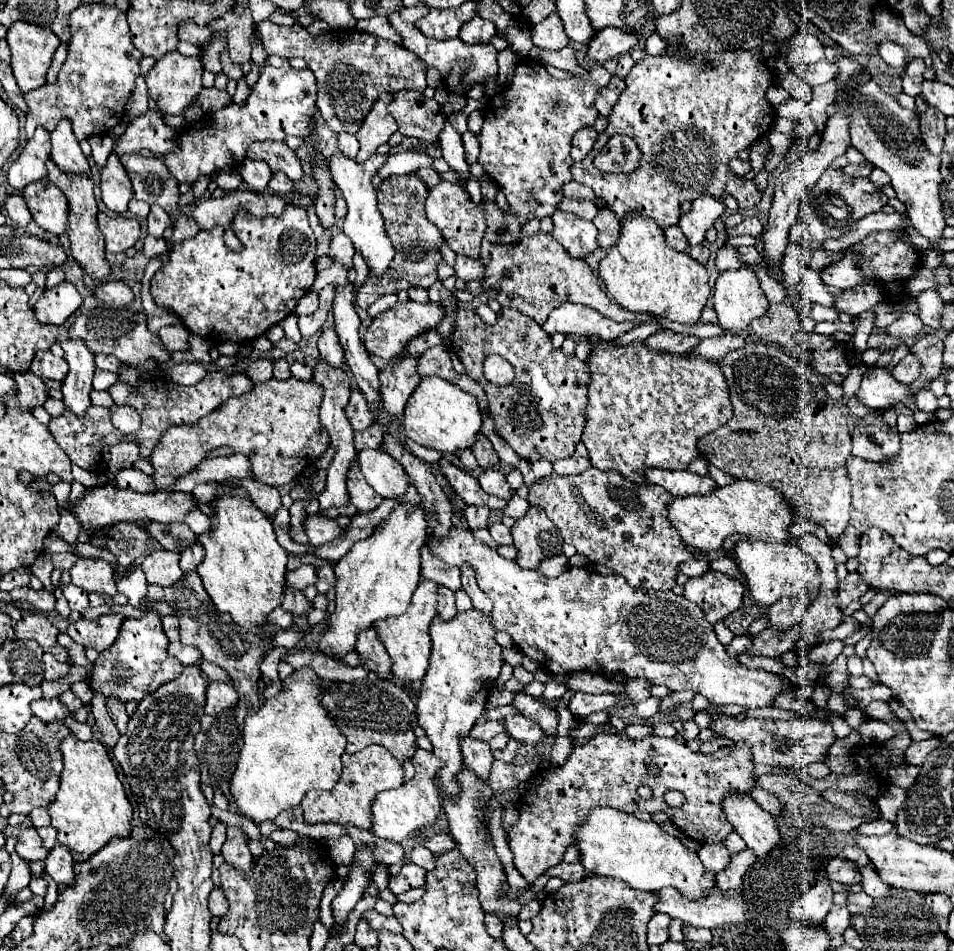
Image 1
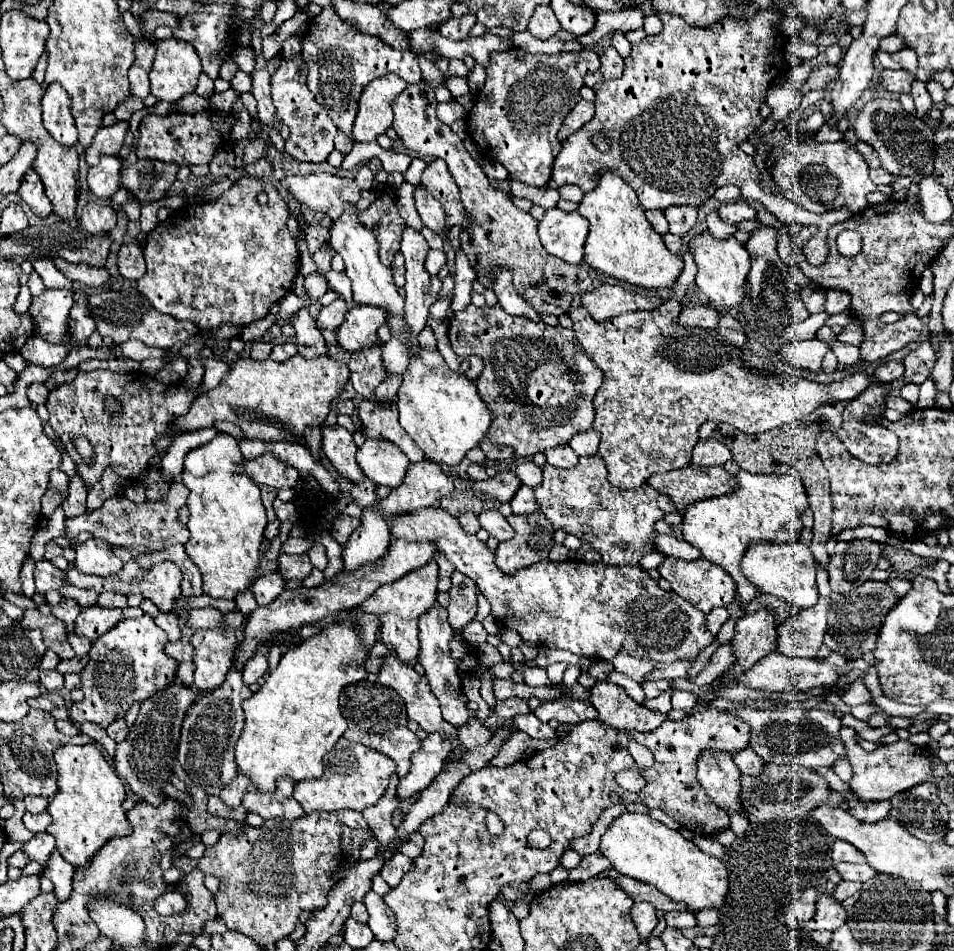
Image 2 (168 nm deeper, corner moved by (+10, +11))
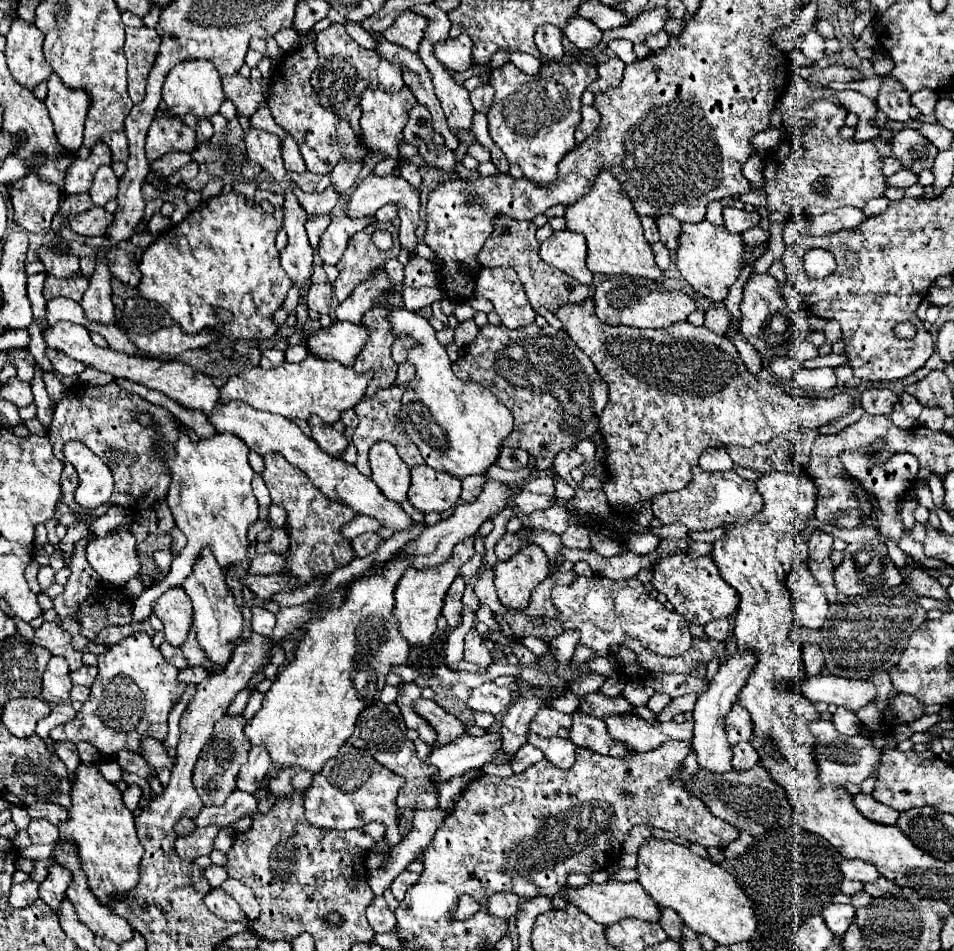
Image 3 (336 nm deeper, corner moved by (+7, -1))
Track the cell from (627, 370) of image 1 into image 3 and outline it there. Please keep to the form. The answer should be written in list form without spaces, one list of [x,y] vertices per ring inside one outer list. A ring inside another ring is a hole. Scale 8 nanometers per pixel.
[[[590,298],[580,304],[566,304],[556,312],[556,316],[564,324],[568,336],[586,356],[590,356],[590,360],[594,360],[596,370],[610,390],[610,402],[600,416],[598,430],[606,442],[606,470],[610,474],[604,492],[612,508],[618,512],[630,512],[632,506],[652,500],[660,492],[684,488],[692,478],[692,468],[698,466],[698,458],[706,448],[730,444],[750,448],[754,444],[766,444],[776,434],[786,436],[793,432],[793,436],[798,436],[804,428],[816,432],[820,426],[850,414],[854,408],[854,398],[850,394],[794,398],[782,388],[752,376],[736,346],[726,336],[718,336],[702,326],[692,326],[688,322],[652,330],[608,326],[594,314],[594,302]]]

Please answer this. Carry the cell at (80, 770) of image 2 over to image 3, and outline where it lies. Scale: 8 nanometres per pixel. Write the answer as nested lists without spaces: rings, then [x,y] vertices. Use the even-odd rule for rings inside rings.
[[[80,764],[72,780],[72,808],[68,820],[58,824],[60,840],[72,840],[80,852],[80,864],[88,874],[88,888],[102,902],[108,904],[110,896],[130,892],[138,882],[138,864],[144,848],[136,836],[134,814],[124,806],[122,792],[116,784],[108,782],[94,764]]]

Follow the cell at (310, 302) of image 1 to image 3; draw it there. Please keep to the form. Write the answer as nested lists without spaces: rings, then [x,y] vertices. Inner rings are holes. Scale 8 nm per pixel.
[[[312,284],[308,290],[308,308],[316,314],[328,314],[332,302],[332,286],[330,284]]]

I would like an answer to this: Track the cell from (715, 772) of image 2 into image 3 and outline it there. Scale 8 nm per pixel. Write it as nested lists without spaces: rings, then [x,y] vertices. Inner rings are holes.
[[[736,652],[730,656],[718,670],[712,682],[708,682],[708,690],[698,696],[696,706],[692,710],[694,714],[694,738],[692,738],[692,748],[696,752],[698,764],[702,770],[708,770],[712,774],[726,774],[732,770],[732,748],[726,740],[724,732],[724,716],[732,708],[732,704],[738,700],[740,690],[744,688],[752,668],[756,666],[756,654],[754,652]]]

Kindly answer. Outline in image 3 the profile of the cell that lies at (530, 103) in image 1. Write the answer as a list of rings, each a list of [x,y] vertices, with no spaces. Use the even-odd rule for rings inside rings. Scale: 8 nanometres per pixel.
[[[512,62],[502,64],[496,70],[490,70],[490,86],[494,88],[494,100],[488,110],[488,130],[492,140],[498,144],[498,148],[504,152],[508,164],[516,164],[522,168],[524,178],[538,184],[538,186],[548,186],[556,180],[558,172],[558,162],[568,154],[576,144],[574,144],[574,132],[576,126],[580,124],[580,96],[588,88],[588,84],[598,80],[596,66],[584,64],[584,62],[556,62],[556,64],[546,64],[540,66],[540,72],[534,76],[524,74],[518,70]]]

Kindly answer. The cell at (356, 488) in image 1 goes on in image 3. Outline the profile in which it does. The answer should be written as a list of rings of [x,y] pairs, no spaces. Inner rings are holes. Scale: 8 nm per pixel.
[[[312,416],[308,420],[310,428],[312,428],[312,438],[316,440],[316,444],[330,456],[340,458],[340,454],[348,448],[348,440],[342,432],[336,432],[332,426],[324,424],[318,416]]]

